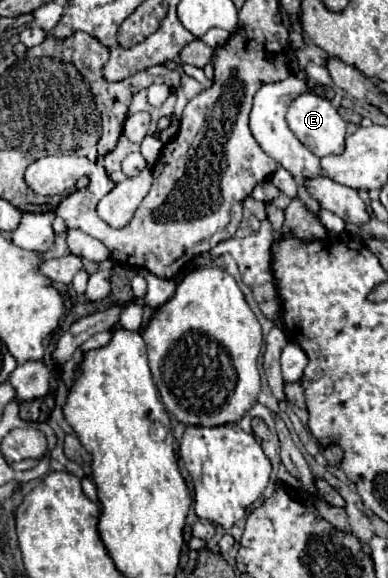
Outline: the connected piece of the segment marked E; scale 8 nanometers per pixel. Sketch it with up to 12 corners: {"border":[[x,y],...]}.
{"border":[[312,92],[292,102],[290,130],[318,158],[344,152],[346,122]]}

